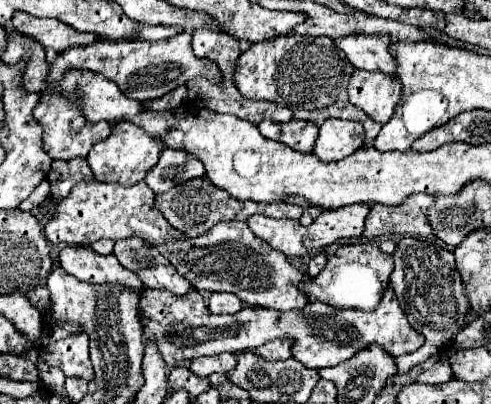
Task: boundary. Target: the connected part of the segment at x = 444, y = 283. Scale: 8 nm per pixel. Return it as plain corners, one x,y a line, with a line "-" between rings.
405,237
397,243
393,259
395,259
395,269
391,273
393,291
409,323
415,327
417,333
425,337
425,343
417,351
395,359
399,373
407,373
411,367
419,365
433,353
439,353
455,339
455,335
463,329
467,321
469,299
465,297
465,285
455,267
455,257
451,251
435,243

